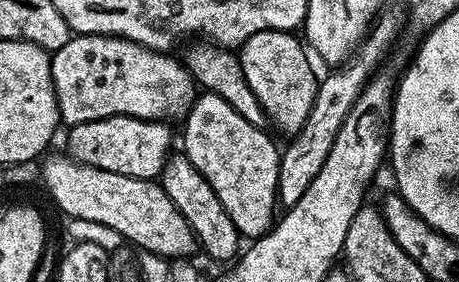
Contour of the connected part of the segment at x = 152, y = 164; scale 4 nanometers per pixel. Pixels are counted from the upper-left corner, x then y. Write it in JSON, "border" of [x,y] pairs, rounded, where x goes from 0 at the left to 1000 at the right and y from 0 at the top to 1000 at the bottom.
{"border":[[[277,408],[203,426],[153,450],[146,518],[153,557],[187,589],[220,596],[229,610],[255,610],[264,624],[344,635],[368,557],[373,475],[346,426],[283,418]]]}

